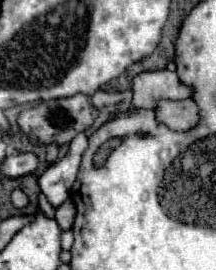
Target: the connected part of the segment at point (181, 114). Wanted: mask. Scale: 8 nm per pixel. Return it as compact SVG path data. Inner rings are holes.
M192 98L162 100L162 102L158 102L156 118L176 132L186 132L198 124L200 112L198 112L198 104Z

